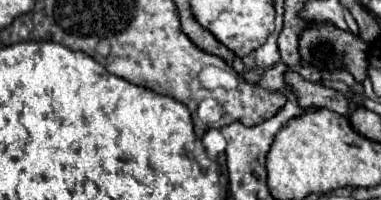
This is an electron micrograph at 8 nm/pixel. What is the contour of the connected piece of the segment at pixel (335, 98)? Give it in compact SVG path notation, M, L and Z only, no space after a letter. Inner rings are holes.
M294 70L286 72L286 82L298 94L298 102L302 108L326 108L326 110L332 110L332 112L342 114L342 116L346 116L350 110L344 94L340 94L332 88L326 88L326 86L306 82Z

